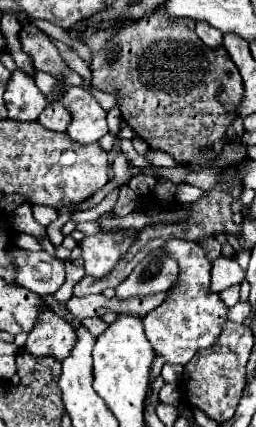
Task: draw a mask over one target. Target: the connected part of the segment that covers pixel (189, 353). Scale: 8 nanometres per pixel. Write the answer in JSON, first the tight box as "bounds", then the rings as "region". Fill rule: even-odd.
{"bounds":[142,239,228,365],"region":[[[172,239],[164,243],[164,249],[168,249],[168,253],[178,261],[180,277],[170,289],[170,297],[164,301],[164,305],[150,311],[142,321],[154,351],[160,353],[168,363],[186,365],[200,347],[210,347],[218,339],[222,323],[228,319],[228,307],[216,293],[208,291],[212,263],[198,243]]]}

